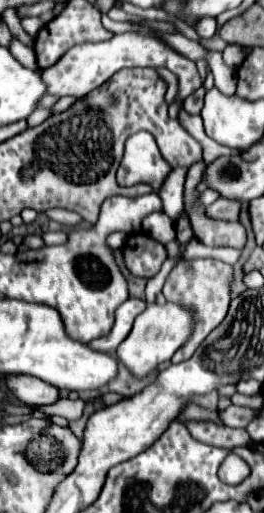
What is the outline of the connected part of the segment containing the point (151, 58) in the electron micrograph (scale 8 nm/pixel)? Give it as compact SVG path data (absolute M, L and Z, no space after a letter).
M135 31L119 33L105 43L83 43L83 45L71 47L53 67L43 71L43 79L45 79L49 95L55 95L55 97L71 95L79 99L79 97L85 97L89 91L101 87L113 73L117 73L123 67L165 67L179 77L177 99L169 105L169 115L173 119L178 116L183 99L195 93L203 85L193 61L173 51L169 45L165 45L165 41L161 41L161 37L153 37L151 33L143 35Z

